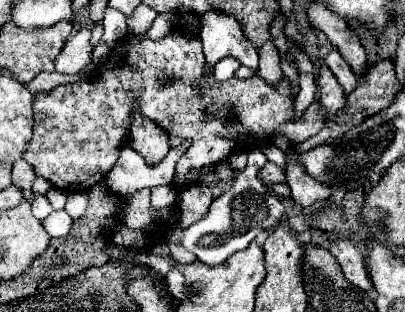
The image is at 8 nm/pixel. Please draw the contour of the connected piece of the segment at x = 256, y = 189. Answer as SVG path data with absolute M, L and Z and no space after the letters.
M259 148L251 150L249 160L247 160L247 168L243 172L239 172L231 190L225 192L223 196L215 198L207 216L201 218L199 222L195 222L193 226L189 226L185 230L173 228L167 236L167 242L179 244L185 250L193 252L199 262L205 262L209 266L217 266L217 264L223 264L231 254L245 250L261 230L273 230L277 226L285 206L277 196L271 194L269 188L265 188L257 180L257 172L265 162L267 162L267 156Z

